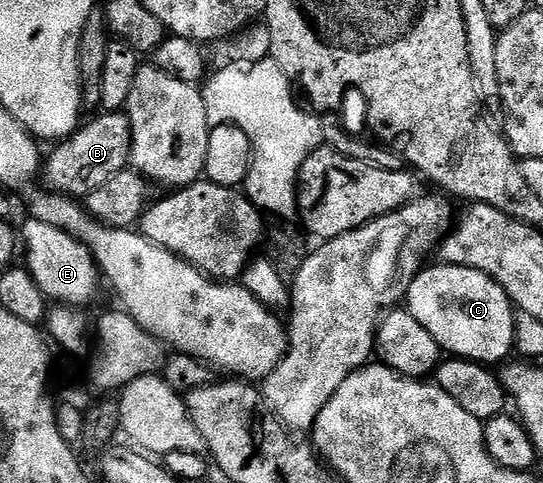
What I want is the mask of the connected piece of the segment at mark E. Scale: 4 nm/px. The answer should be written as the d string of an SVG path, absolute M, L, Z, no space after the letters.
M33 218L27 219L27 224L20 228L20 236L24 241L24 252L26 248L25 267L36 278L36 286L40 286L42 293L51 301L62 306L86 306L98 296L98 280L100 273L97 264L94 263L94 255L80 243L76 238L69 236L64 230L56 226L48 226L48 222L40 222Z

